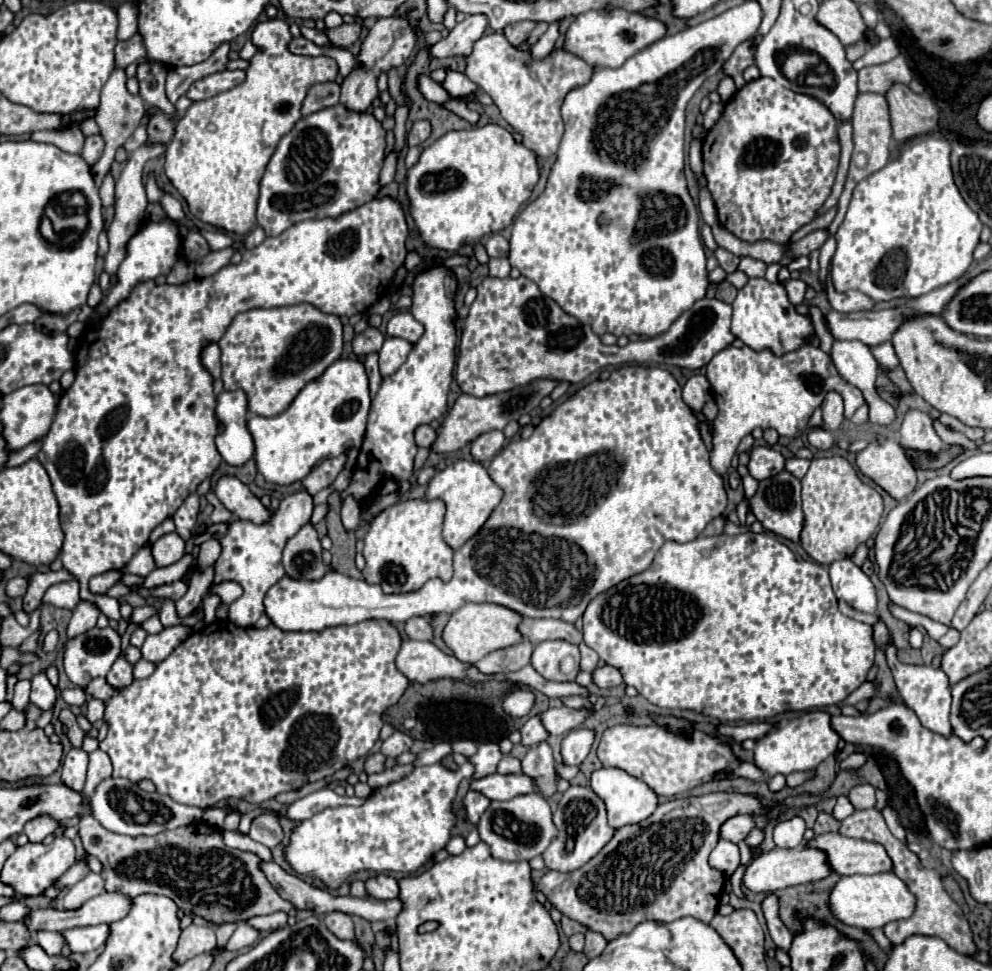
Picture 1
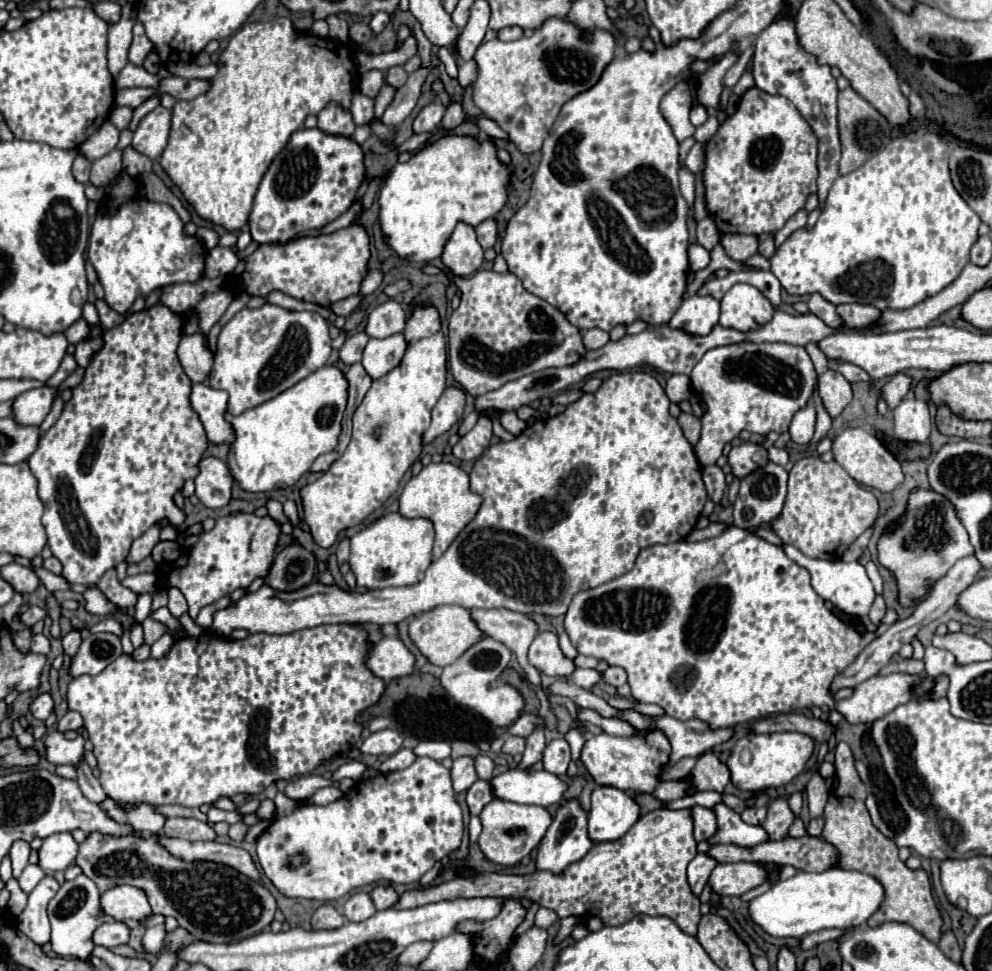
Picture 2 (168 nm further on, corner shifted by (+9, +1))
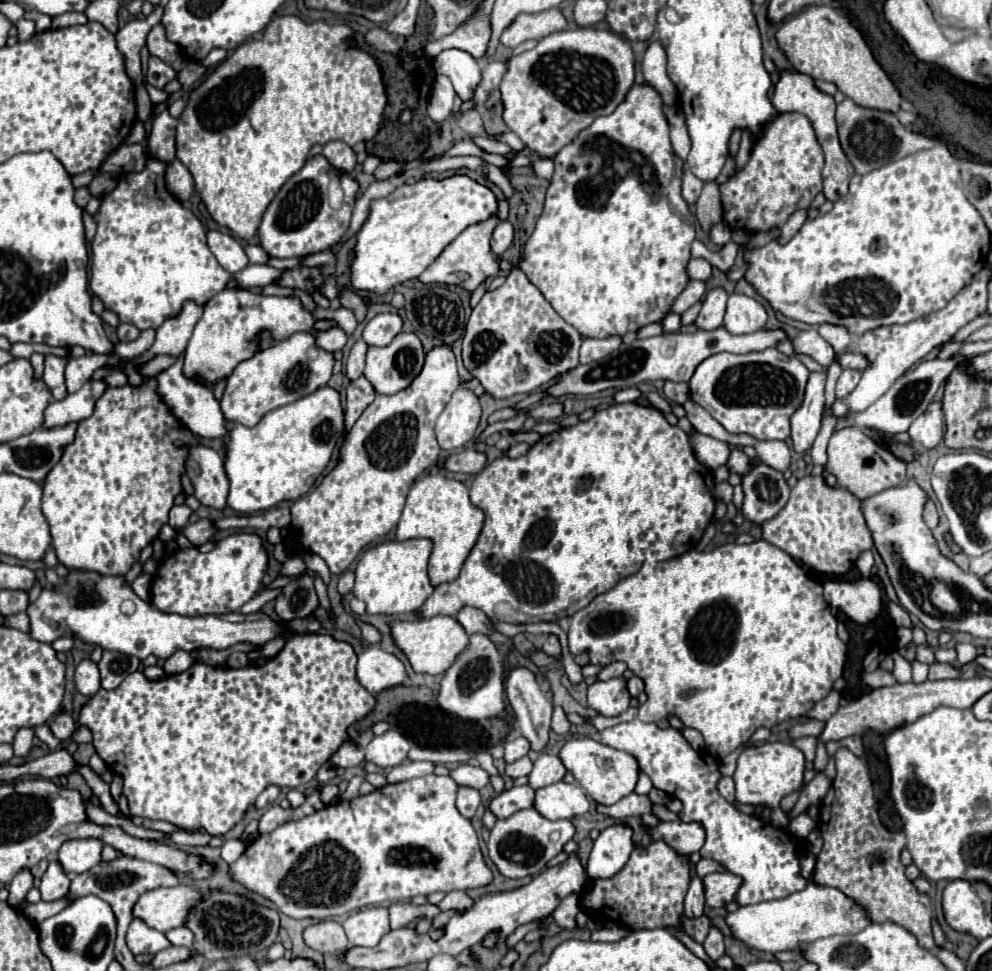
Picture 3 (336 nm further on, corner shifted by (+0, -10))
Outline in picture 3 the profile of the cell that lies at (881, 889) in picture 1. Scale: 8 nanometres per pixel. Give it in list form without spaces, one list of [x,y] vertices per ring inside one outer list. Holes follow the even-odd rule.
[[[810,880],[804,890],[794,892],[786,898],[740,906],[736,912],[726,916],[726,922],[730,924],[734,938],[742,940],[746,946],[764,952],[780,952],[796,950],[798,946],[834,934],[856,934],[870,924],[870,914],[866,914],[862,906],[854,906],[854,902],[850,902],[850,898],[842,894],[842,890],[818,886]]]

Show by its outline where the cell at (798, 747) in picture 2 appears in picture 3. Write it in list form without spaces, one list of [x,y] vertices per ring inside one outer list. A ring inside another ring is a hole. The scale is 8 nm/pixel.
[[[764,742],[756,746],[746,746],[738,758],[738,768],[734,772],[736,798],[742,804],[762,804],[770,810],[780,812],[780,800],[804,786],[804,754],[784,742]]]

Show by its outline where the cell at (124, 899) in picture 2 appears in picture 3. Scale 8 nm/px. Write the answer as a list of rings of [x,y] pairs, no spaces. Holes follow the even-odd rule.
[[[190,886],[156,888],[138,898],[134,904],[134,918],[142,918],[150,928],[166,932],[170,928],[182,926],[188,910],[200,902],[202,894]]]

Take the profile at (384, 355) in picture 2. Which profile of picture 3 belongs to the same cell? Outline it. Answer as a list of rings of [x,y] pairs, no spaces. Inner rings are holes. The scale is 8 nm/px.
[[[400,332],[392,344],[368,350],[364,376],[378,394],[396,394],[420,374],[422,364],[424,348],[418,336]]]

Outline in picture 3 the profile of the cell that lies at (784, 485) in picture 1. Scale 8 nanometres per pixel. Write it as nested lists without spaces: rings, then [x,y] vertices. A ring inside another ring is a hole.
[[[758,460],[752,462],[754,462],[752,472],[742,478],[742,488],[744,488],[742,512],[750,522],[762,524],[774,518],[774,514],[778,514],[778,510],[786,506],[790,486],[782,472]]]

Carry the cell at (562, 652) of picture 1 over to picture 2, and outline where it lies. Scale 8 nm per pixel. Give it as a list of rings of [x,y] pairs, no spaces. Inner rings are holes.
[[[539,633],[529,647],[529,663],[545,675],[571,675],[575,663],[567,659],[561,649],[555,633]]]

